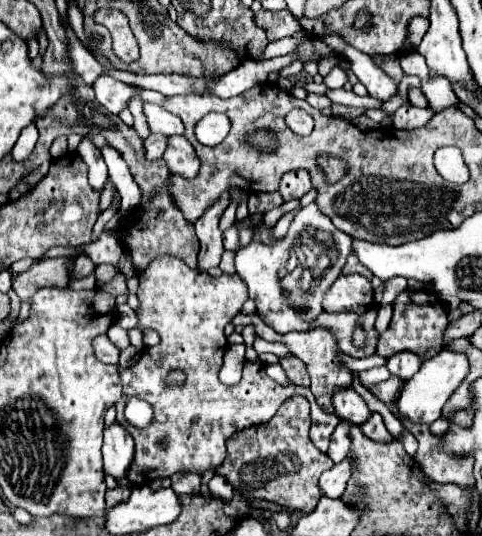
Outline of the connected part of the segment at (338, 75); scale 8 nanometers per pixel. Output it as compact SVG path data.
M335 65L331 69L331 73L323 79L323 83L327 85L327 89L337 89L337 87L343 87L347 83L347 71L341 69L339 65Z

